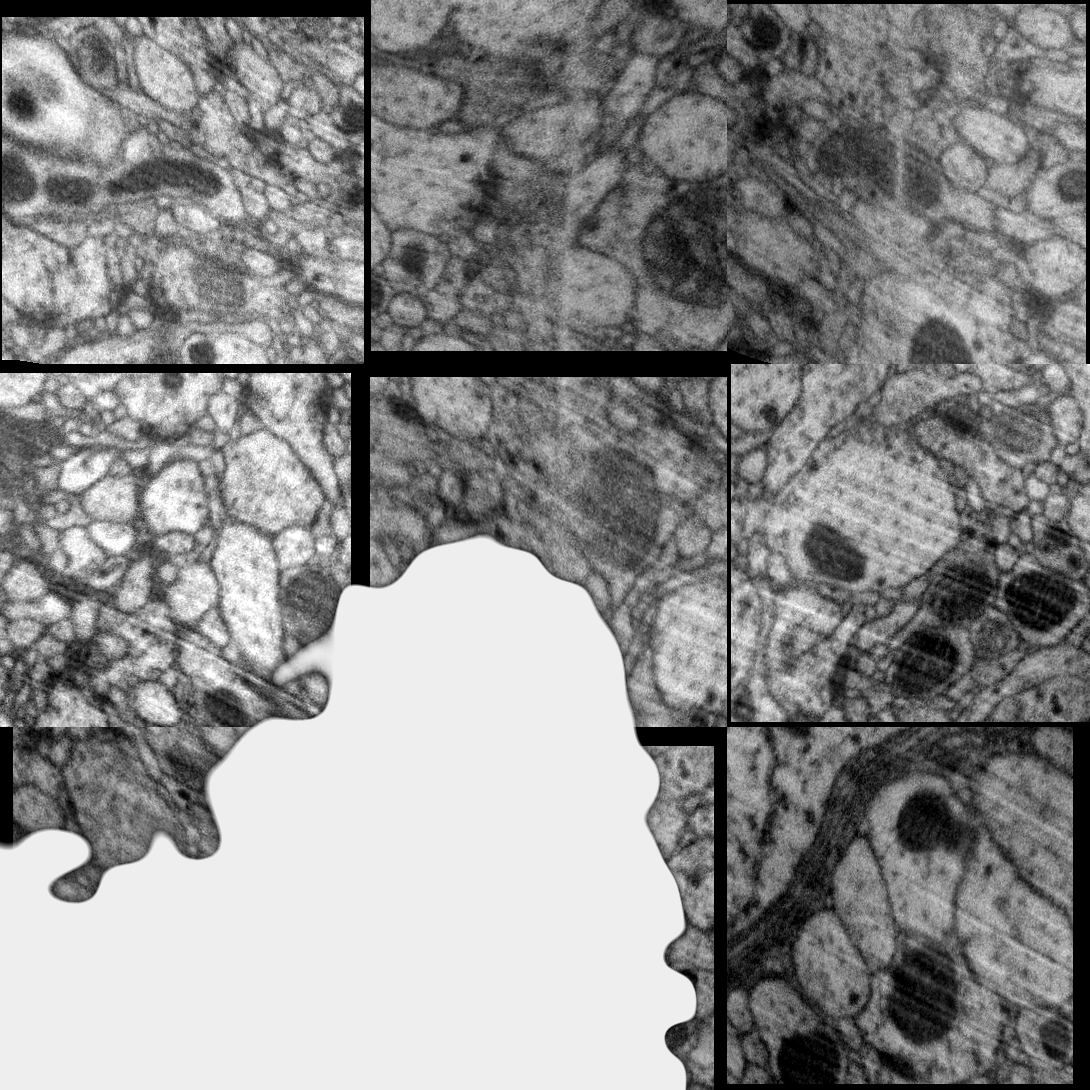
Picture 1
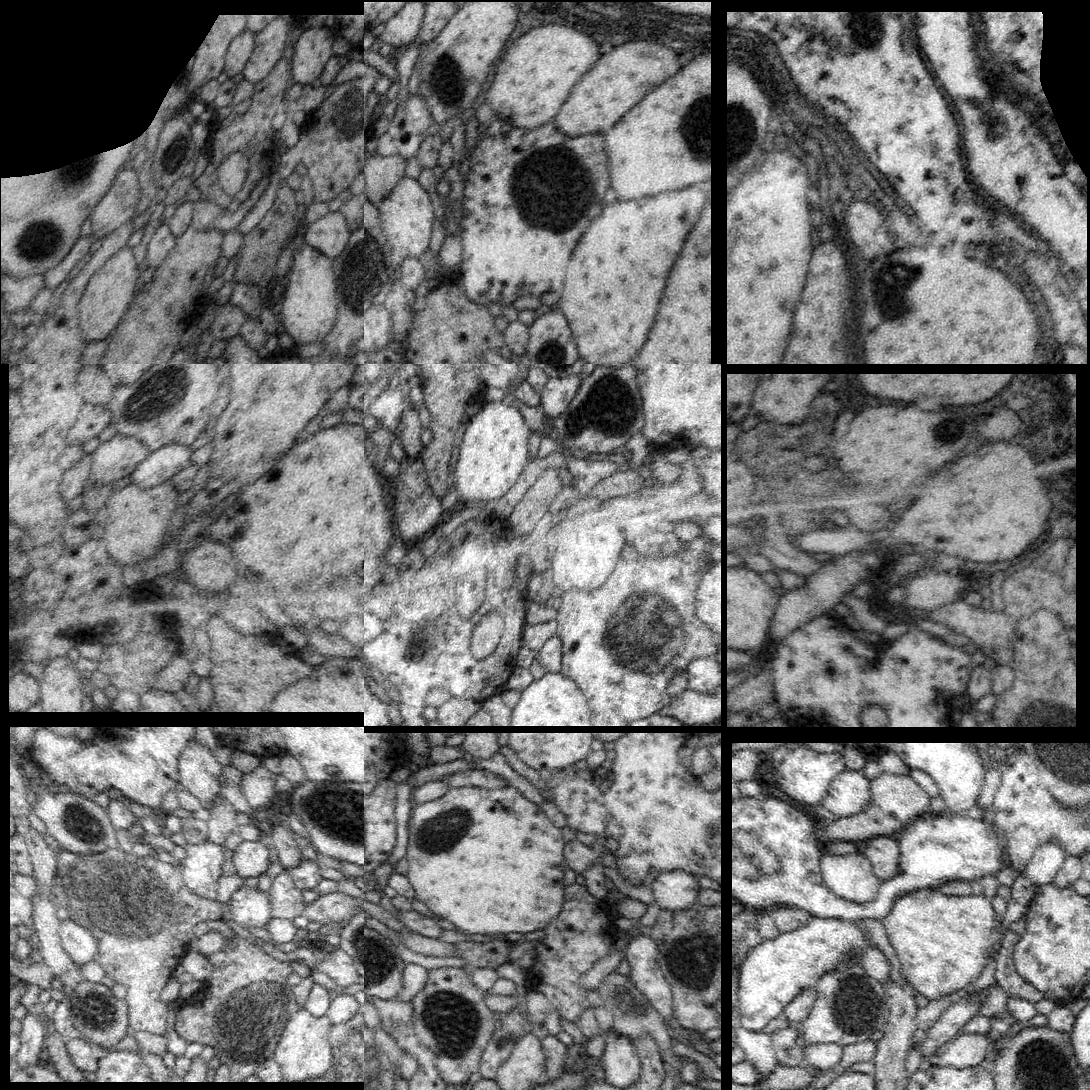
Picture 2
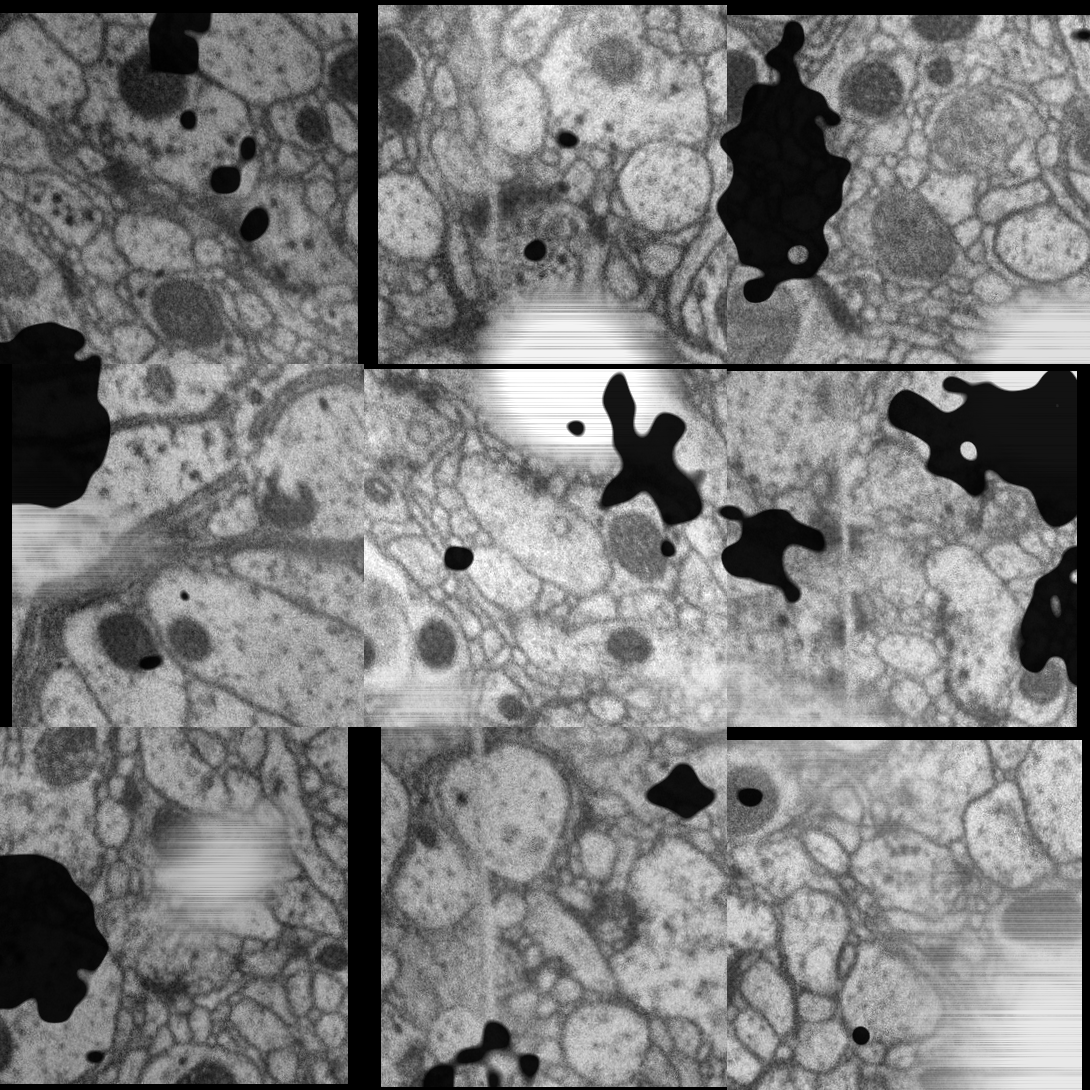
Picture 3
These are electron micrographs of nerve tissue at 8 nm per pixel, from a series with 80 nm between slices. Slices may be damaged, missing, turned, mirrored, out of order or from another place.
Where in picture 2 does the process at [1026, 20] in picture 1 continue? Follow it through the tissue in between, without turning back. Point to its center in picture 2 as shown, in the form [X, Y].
[200, 778]

